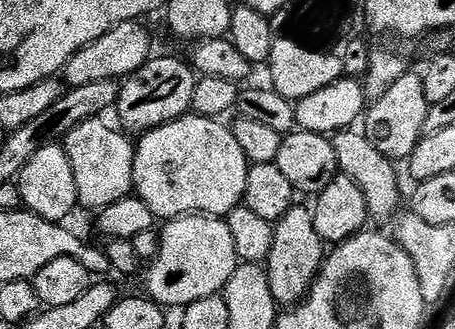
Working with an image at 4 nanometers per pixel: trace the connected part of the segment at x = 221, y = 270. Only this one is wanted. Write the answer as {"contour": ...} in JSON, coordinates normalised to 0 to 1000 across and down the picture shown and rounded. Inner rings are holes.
{"contour":[[[404,653],[360,684],[367,687],[349,720],[349,760],[323,818],[321,900],[360,933],[409,933],[433,921],[433,909],[488,894],[512,824],[530,802],[497,669],[462,653]]]}

